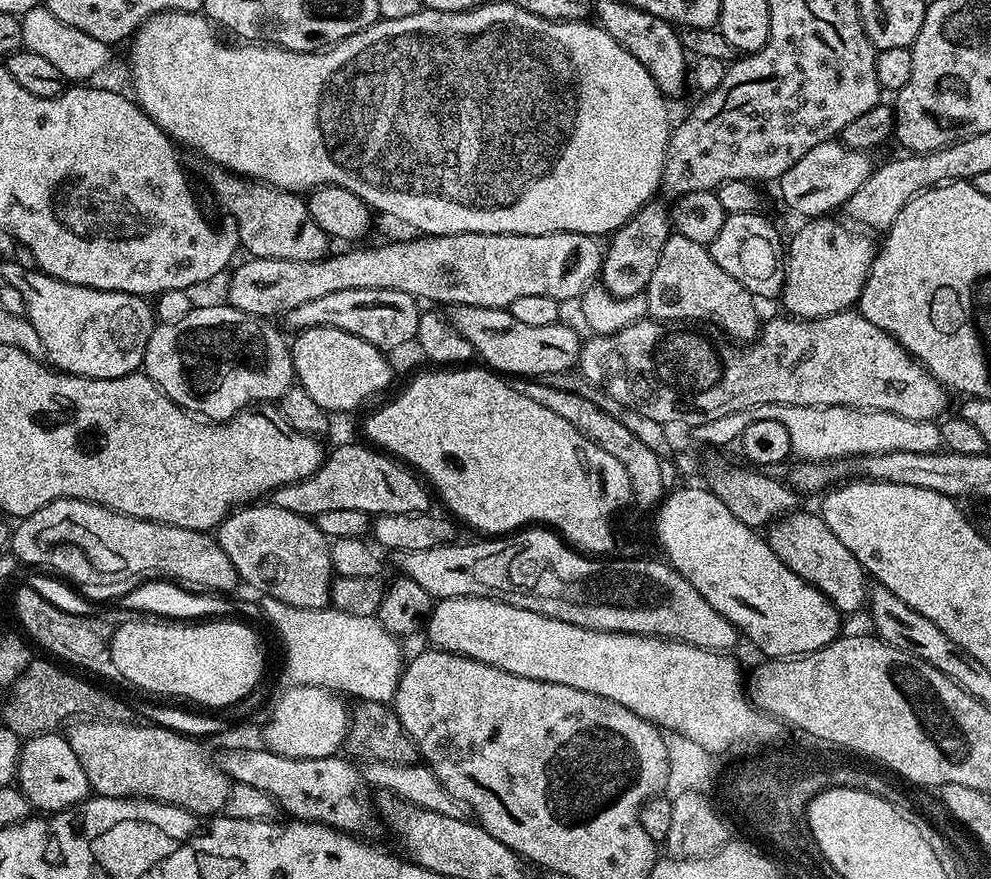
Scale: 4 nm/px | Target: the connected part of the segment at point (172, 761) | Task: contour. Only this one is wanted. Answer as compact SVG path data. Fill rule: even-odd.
M84 718L67 729L69 730L66 732L67 742L74 750L74 754L78 754L78 762L82 762L82 770L86 770L88 787L95 795L127 796L139 798L144 802L172 804L176 808L184 808L187 812L193 812L201 818L215 817L227 809L224 808L227 804L229 807L230 797L234 792L233 781L219 763L212 761L211 764L196 749L195 739L171 732L168 728L155 726L135 728L134 725L135 723L132 722Z

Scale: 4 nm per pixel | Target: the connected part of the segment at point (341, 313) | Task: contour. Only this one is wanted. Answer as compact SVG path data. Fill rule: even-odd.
M400 294L395 299L393 304L352 304L349 308L336 308L333 312L324 305L323 299L312 300L309 304L298 306L293 312L287 313L286 320L289 320L296 330L324 326L330 321L331 327L346 334L354 334L370 342L370 346L374 346L378 351L387 354L395 361L395 371L400 373L408 368L404 360L410 359L414 354L417 355L422 312L416 309L417 301L413 297ZM331 316L332 320L328 320Z

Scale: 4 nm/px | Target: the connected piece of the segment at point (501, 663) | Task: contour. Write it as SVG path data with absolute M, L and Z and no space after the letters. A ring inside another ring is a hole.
M459 596L439 601L427 621L427 632L432 639L433 649L466 656L469 660L489 664L491 668L500 668L514 676L541 680L546 684L561 684L583 692L593 692L595 696L604 696L607 700L626 706L665 733L685 735L711 754L728 752L743 744L764 744L776 736L777 721L755 707L749 697L748 700L744 697L740 668L728 654L708 652L705 648L689 648L686 644L651 636L623 636L620 632L586 630L483 596Z

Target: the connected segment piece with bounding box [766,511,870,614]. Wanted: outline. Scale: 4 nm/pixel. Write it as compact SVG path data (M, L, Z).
M799 512L777 519L767 529L766 539L769 546L774 550L774 554L794 574L798 574L798 578L802 578L807 584L814 586L823 594L836 607L837 612L847 614L847 612L858 611L863 604L865 607L870 596L870 580L864 571L864 567L858 562L858 558L854 558L854 554L850 554L850 550L846 550L846 546L842 546L842 542L838 542L834 530L830 530L830 526L826 526L823 515L811 516L808 512Z

